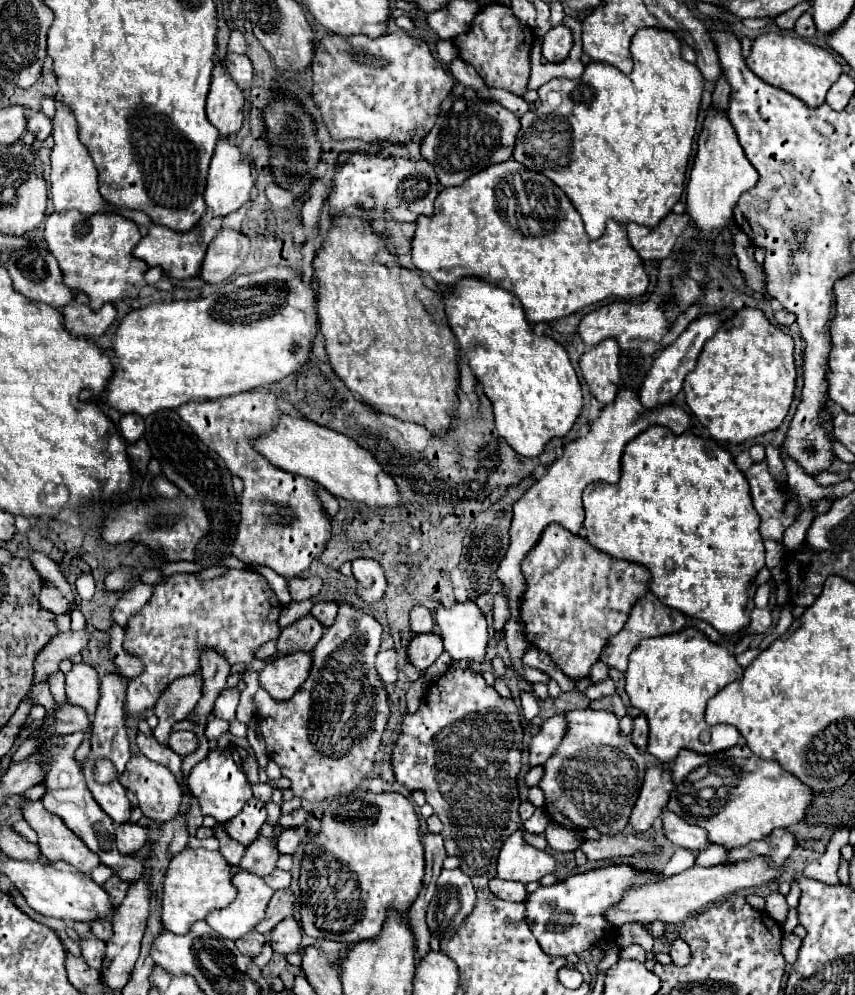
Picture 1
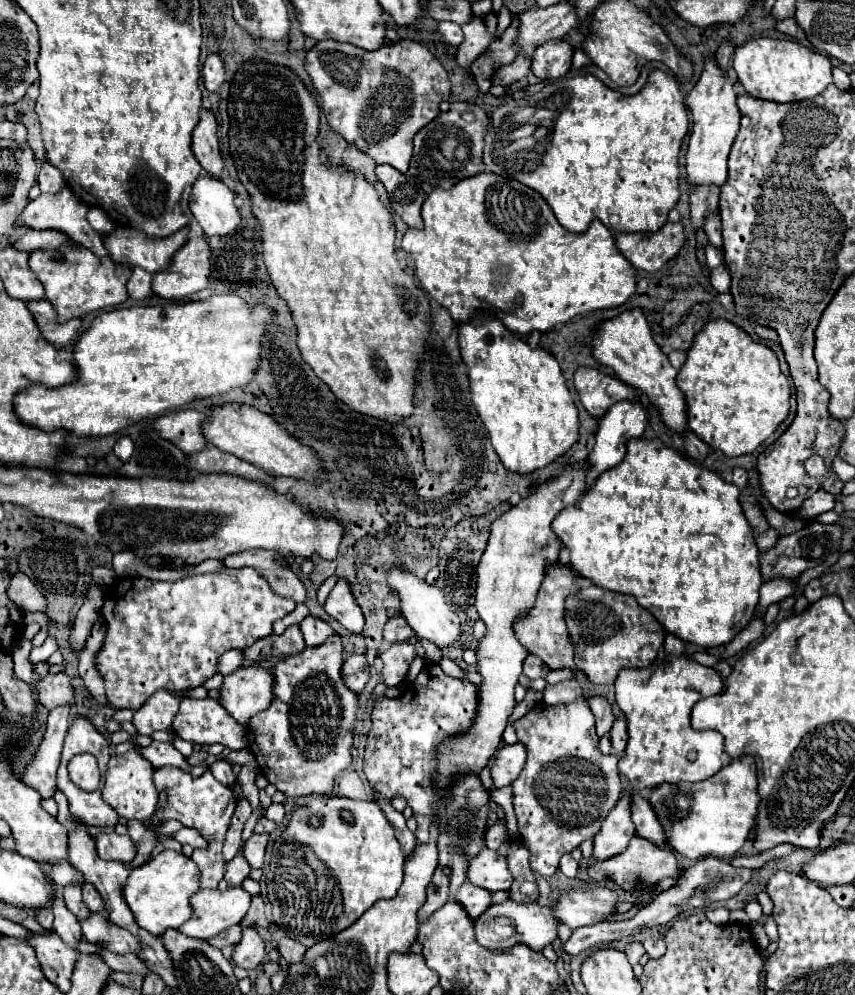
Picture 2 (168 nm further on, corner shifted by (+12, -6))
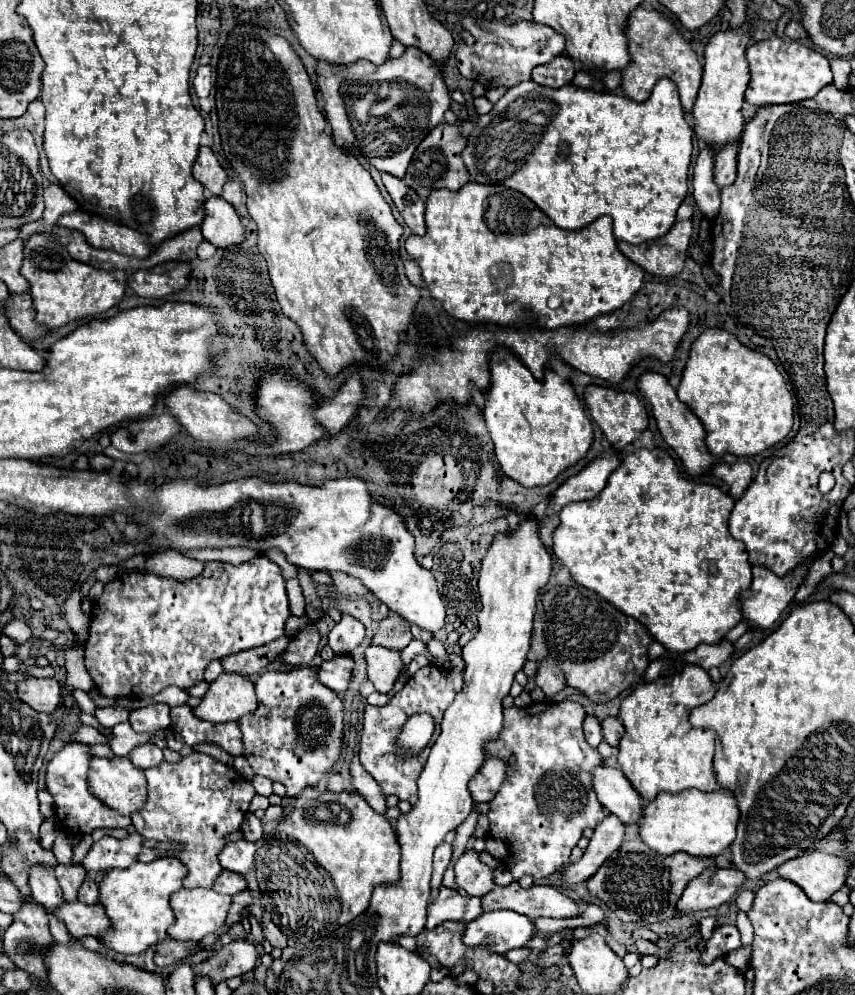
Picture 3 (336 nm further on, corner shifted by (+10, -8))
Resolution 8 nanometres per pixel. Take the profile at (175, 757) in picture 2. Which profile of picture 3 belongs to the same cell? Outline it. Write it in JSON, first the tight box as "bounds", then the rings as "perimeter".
{"bounds":[129,744,163,770],"perimeter":[[[141,744],[129,752],[129,760],[133,766],[147,770],[153,768],[153,764],[163,760],[163,752],[155,744]]]}

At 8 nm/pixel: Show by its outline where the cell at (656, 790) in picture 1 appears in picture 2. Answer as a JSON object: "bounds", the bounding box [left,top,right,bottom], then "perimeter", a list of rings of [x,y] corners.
{"bounds":[593,790,635,860],"perimeter":[[[625,790],[617,806],[605,818],[601,832],[593,840],[593,856],[597,860],[611,858],[623,852],[633,836],[635,836],[635,824],[631,820],[631,790]]]}

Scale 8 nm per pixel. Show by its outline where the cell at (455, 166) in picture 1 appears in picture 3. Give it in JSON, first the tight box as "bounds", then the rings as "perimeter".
{"bounds":[403,122,469,200],"perimeter":[[[447,122],[439,124],[417,146],[413,160],[407,168],[407,174],[403,176],[403,182],[409,188],[413,188],[423,200],[429,196],[431,190],[437,190],[437,188],[459,190],[463,184],[469,182],[469,174],[465,172],[465,164],[461,164],[461,148],[465,148],[465,138],[459,136],[459,126],[451,126]]]}

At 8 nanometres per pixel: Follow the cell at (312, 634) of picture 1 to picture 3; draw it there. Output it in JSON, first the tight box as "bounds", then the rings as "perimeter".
{"bounds":[221,636,289,676],"perimeter":[[[283,636],[281,640],[273,640],[273,644],[265,644],[261,648],[251,648],[249,652],[239,652],[233,656],[225,656],[221,660],[225,672],[235,672],[241,676],[253,676],[267,664],[271,664],[289,644],[289,636]]]}

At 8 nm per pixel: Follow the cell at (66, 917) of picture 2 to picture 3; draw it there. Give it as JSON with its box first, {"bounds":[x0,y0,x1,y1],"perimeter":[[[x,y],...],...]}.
{"bounds":[29,866,63,910],"perimeter":[[[35,866],[29,870],[29,886],[33,892],[33,898],[43,904],[47,910],[57,908],[57,904],[63,904],[63,892],[55,878],[55,872],[51,866]]]}

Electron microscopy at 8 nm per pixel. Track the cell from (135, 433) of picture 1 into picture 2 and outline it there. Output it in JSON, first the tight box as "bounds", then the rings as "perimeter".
{"bounds":[113,436,133,462],"perimeter":[[[121,436],[121,438],[115,442],[113,452],[115,452],[115,456],[119,456],[123,462],[127,462],[129,456],[131,456],[131,452],[133,452],[133,442],[131,442],[131,438],[129,438],[129,436]]]}

